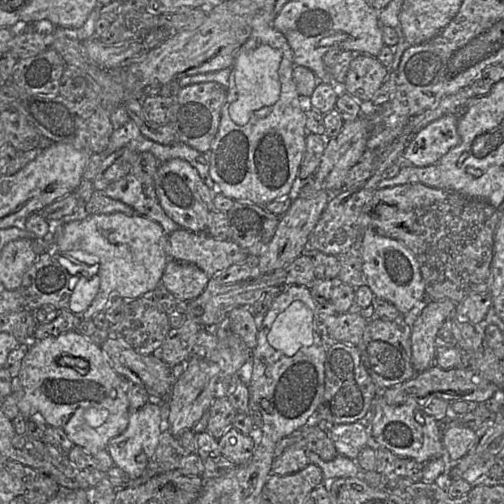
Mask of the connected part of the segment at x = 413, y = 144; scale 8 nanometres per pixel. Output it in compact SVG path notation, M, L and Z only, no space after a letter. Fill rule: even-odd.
M445 115L419 131L409 142L403 158L415 167L437 164L460 142L457 132L458 115Z

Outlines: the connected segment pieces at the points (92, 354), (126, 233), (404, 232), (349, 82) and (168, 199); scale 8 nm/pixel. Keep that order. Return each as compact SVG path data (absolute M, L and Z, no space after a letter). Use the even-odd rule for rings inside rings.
M70 330L30 343L18 376L13 378L11 394L25 419L39 416L47 426L63 429L74 445L95 455L107 449L109 441L129 424L131 412L125 383L127 379L113 369L100 345ZM64 355L85 359L88 372L81 374L70 366L61 366L58 361Z
M119 212L89 214L83 219L64 222L54 249L63 257L67 256L67 250L83 250L99 259L99 288L88 307L79 315L84 321L104 312L114 300L150 296L161 284L165 267L170 260L168 235L160 224L138 214Z
M410 183L376 189L359 215L358 228L360 238L365 230L373 229L382 236L401 241L414 254L425 283L428 301L450 299L458 304L472 292L487 291L490 286L494 234L499 218L499 211L485 200L467 197L453 190Z
M356 54L344 82L344 92L360 103L371 103L372 98L383 85L389 70L377 57Z
M175 158L159 164L155 175L155 189L159 203L167 216L182 229L194 233L207 233L210 217L214 211L211 191L189 162Z

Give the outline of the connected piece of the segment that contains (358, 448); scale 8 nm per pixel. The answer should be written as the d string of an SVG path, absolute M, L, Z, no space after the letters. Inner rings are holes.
M361 422L329 425L326 429L338 453L353 460L367 445L375 450L379 447Z

